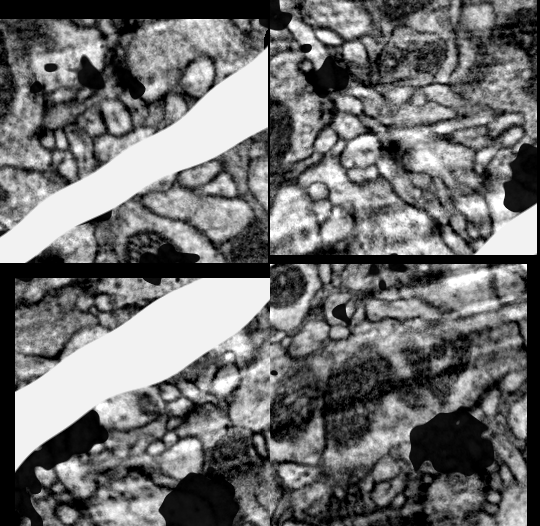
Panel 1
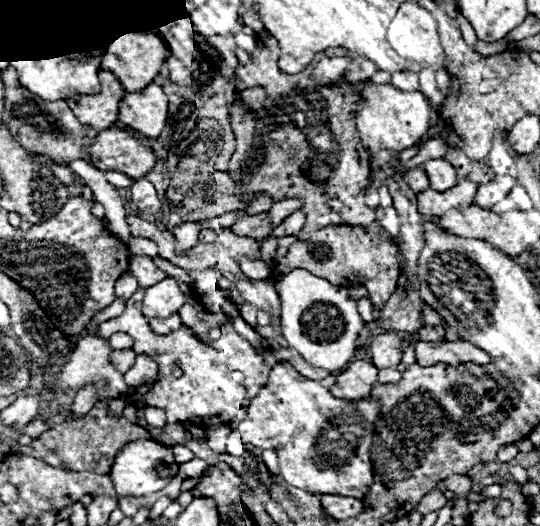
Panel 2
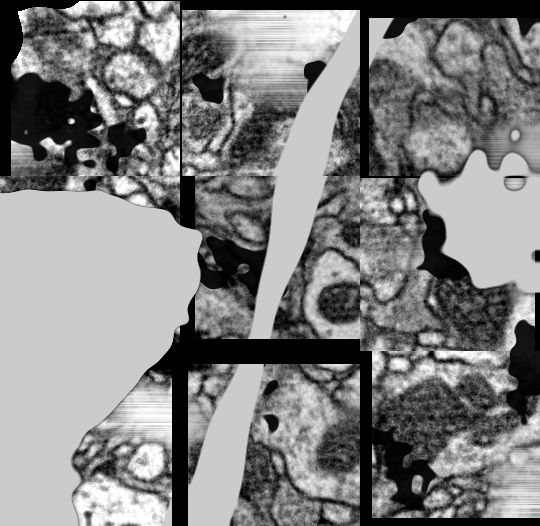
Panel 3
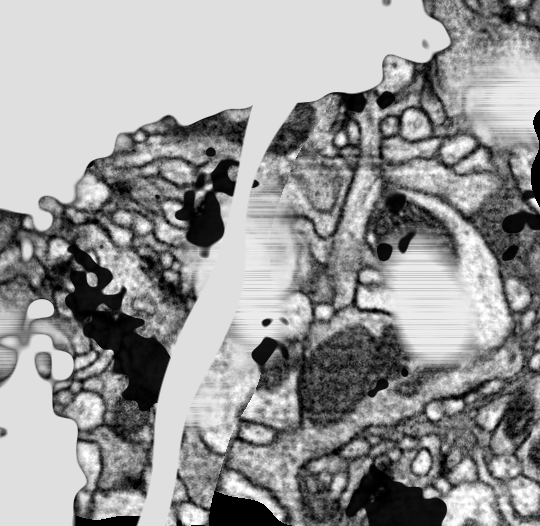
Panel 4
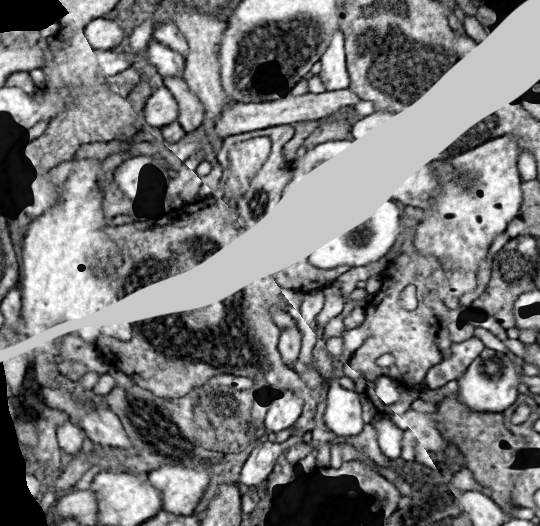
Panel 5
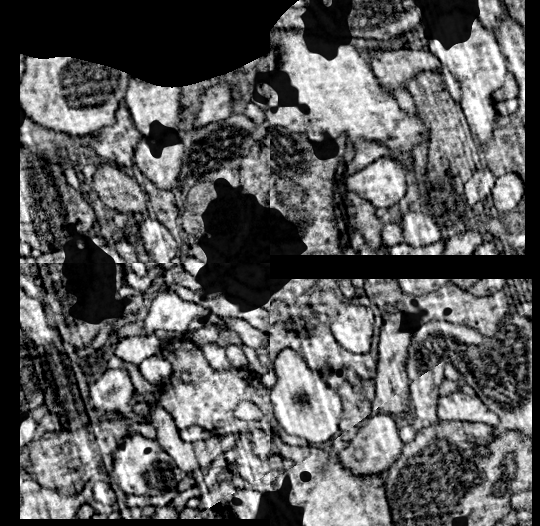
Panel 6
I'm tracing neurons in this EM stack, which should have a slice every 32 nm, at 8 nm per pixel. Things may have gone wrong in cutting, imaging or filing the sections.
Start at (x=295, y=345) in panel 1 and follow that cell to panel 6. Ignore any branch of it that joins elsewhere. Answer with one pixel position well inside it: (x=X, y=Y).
(x=377, y=446)

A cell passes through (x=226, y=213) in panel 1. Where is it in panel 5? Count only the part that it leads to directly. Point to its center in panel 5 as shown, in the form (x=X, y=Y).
(x=203, y=32)

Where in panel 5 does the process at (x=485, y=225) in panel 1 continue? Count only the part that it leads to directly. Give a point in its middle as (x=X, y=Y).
(x=334, y=304)

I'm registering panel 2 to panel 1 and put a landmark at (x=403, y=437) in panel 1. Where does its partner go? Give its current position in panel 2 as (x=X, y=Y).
(x=451, y=470)

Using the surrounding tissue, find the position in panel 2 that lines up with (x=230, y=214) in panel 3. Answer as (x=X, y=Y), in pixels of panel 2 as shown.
(x=233, y=255)

